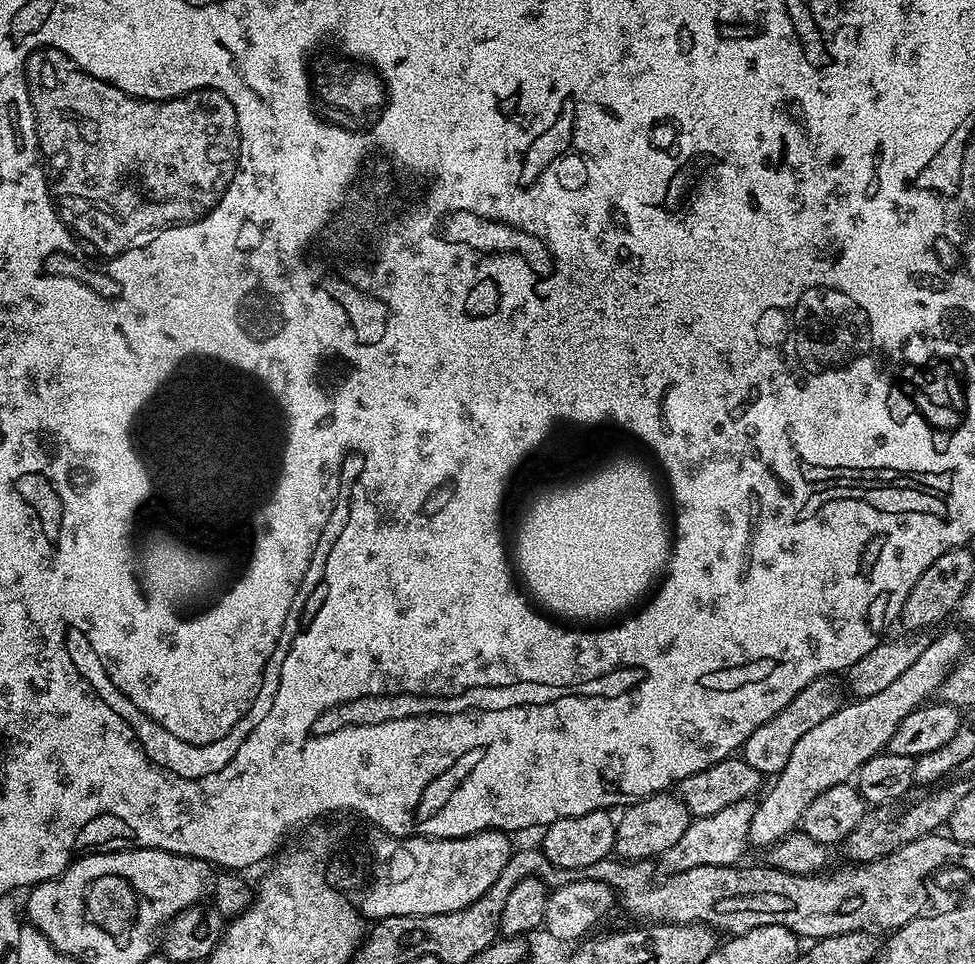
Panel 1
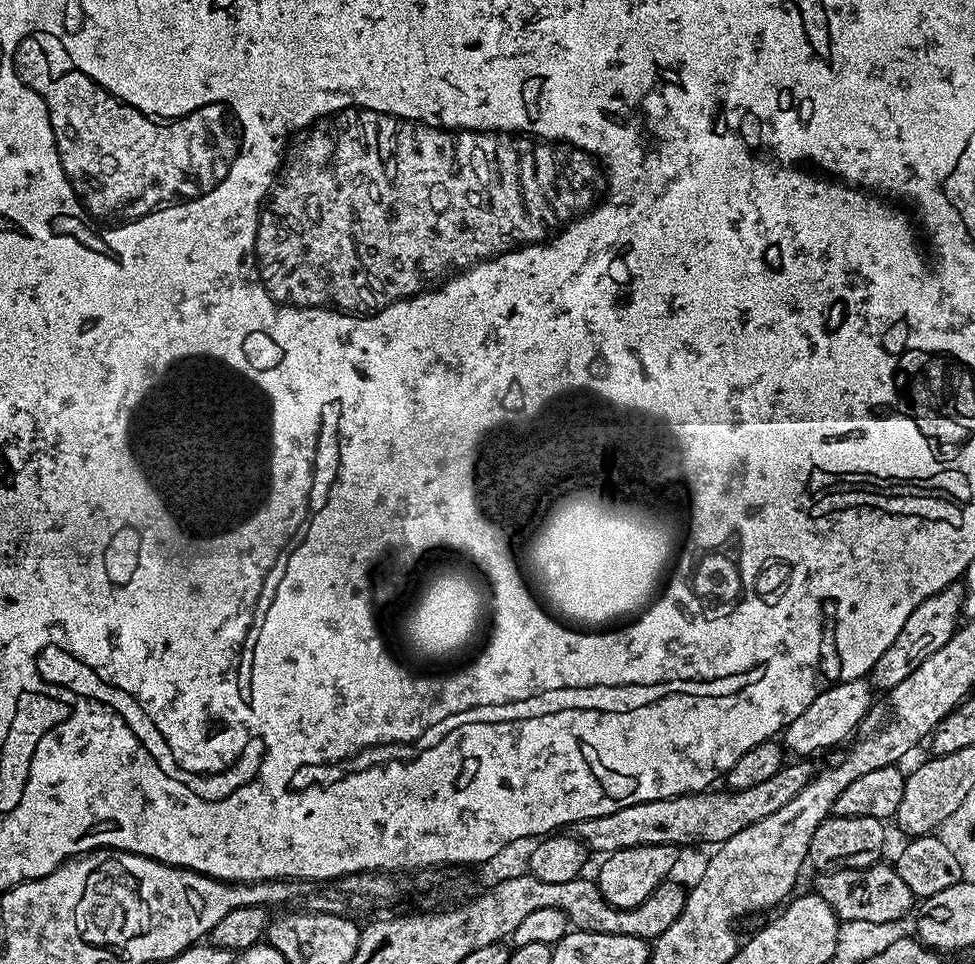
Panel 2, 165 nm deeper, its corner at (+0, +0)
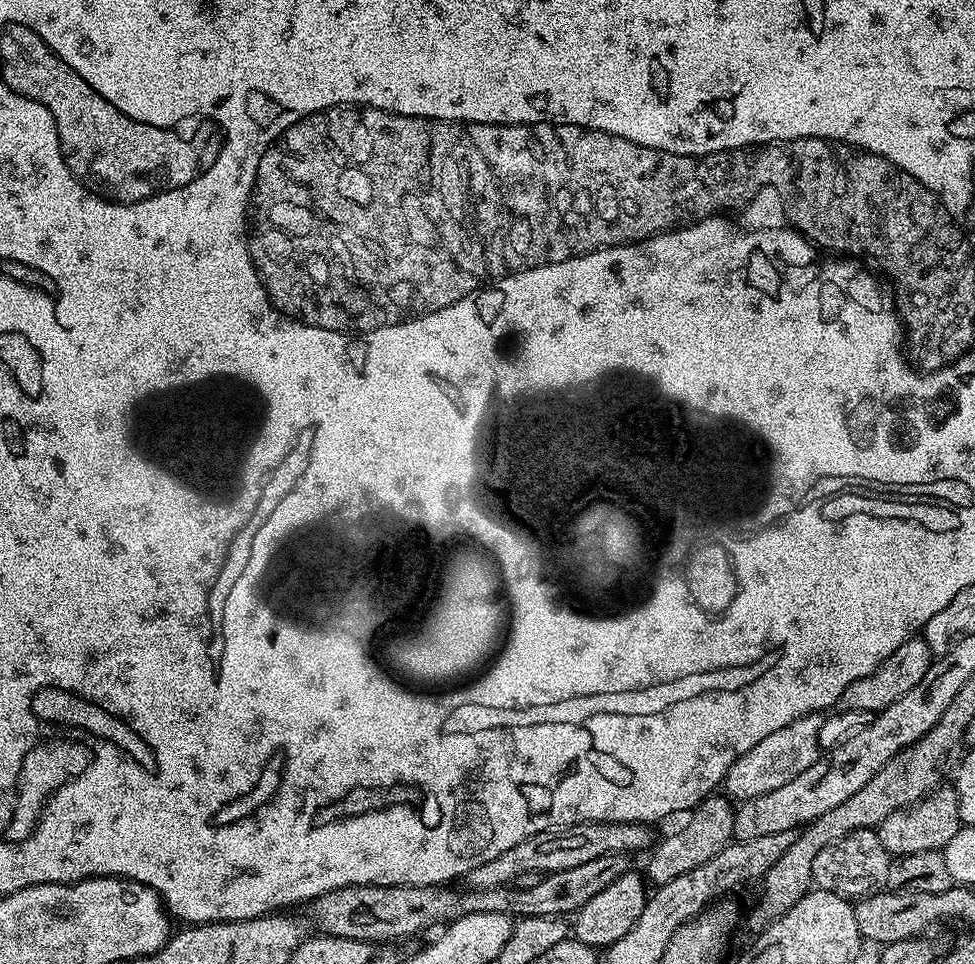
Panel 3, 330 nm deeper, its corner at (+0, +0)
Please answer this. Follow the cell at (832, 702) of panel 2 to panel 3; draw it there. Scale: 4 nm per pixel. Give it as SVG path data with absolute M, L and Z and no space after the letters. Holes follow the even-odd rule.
M816 714L803 716L790 722L790 726L782 726L782 730L774 730L774 734L762 738L758 746L746 750L746 754L742 754L742 758L730 766L724 775L723 791L733 801L743 802L762 794L770 794L770 790L786 786L790 778L798 778L802 770L810 770L810 766L814 766L814 762L822 755L818 740L821 721L821 717Z

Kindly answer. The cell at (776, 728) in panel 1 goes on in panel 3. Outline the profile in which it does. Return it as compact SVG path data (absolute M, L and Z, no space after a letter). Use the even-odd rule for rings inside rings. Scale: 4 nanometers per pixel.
M713 794L705 798L701 804L691 809L690 815L687 817L689 820L685 822L681 832L670 833L661 844L659 841L651 849L650 855L647 857L647 859L649 858L647 879L653 885L659 886L671 882L674 878L679 878L690 870L695 870L697 866L702 866L702 862L710 862L710 858L714 858L714 854L718 854L718 850L722 850L727 844L732 843L735 817L736 808L727 795Z

